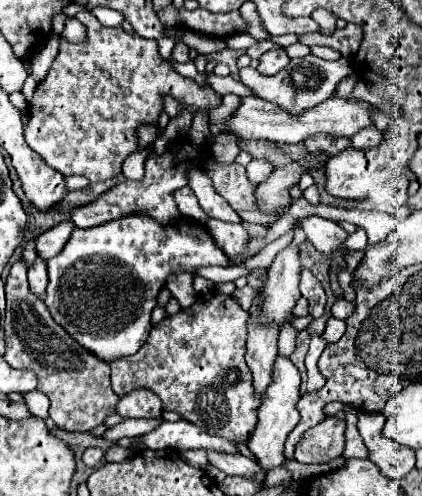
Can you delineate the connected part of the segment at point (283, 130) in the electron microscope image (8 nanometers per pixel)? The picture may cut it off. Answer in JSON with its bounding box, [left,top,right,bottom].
[224,95,374,143]

